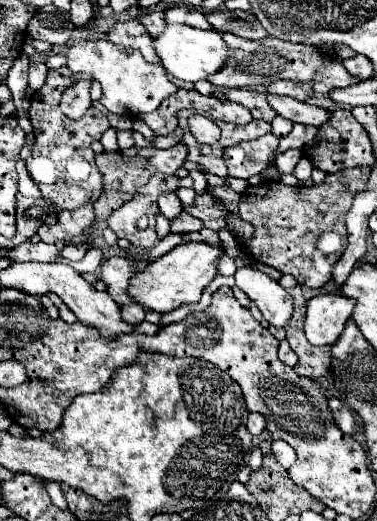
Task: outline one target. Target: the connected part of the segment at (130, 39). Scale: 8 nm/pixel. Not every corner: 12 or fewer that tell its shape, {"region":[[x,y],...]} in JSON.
{"region":[[120,21],[108,41],[132,47],[148,63],[160,63],[154,37],[138,21]]}

